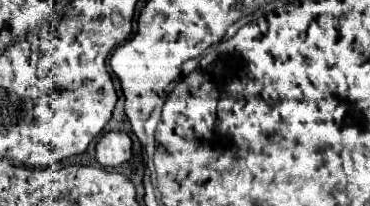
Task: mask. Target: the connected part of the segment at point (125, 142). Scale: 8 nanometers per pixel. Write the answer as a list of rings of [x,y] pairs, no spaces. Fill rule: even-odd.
[[[109,131],[97,143],[97,161],[103,167],[117,167],[131,159],[131,139],[123,131]]]

